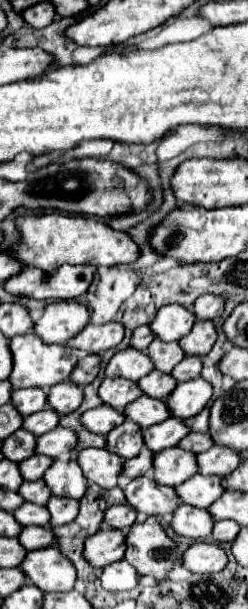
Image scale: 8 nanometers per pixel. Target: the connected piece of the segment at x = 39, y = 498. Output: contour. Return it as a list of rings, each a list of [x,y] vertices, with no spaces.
[[[24,481],[18,489],[18,493],[24,497],[24,501],[28,503],[36,503],[36,505],[44,505],[50,499],[50,489],[46,487],[44,481]]]

